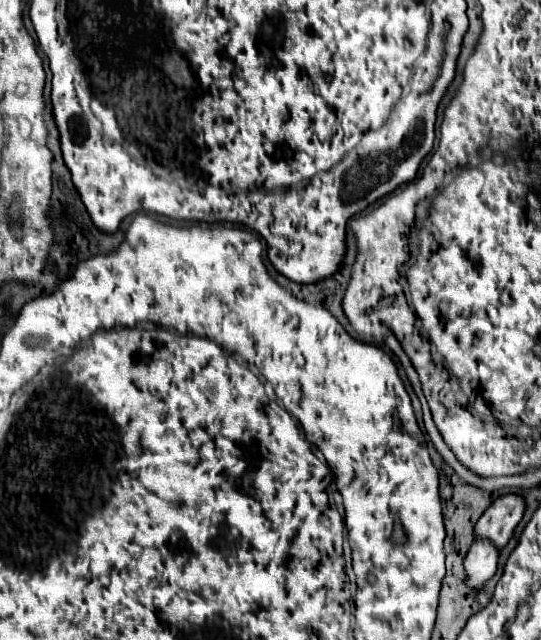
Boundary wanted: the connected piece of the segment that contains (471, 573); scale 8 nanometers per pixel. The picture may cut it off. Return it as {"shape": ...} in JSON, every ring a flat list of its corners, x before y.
{"shape":[[476,537,464,559,468,585,472,589,480,589,480,585,496,573,496,563,498,563,498,547,490,539]]}

